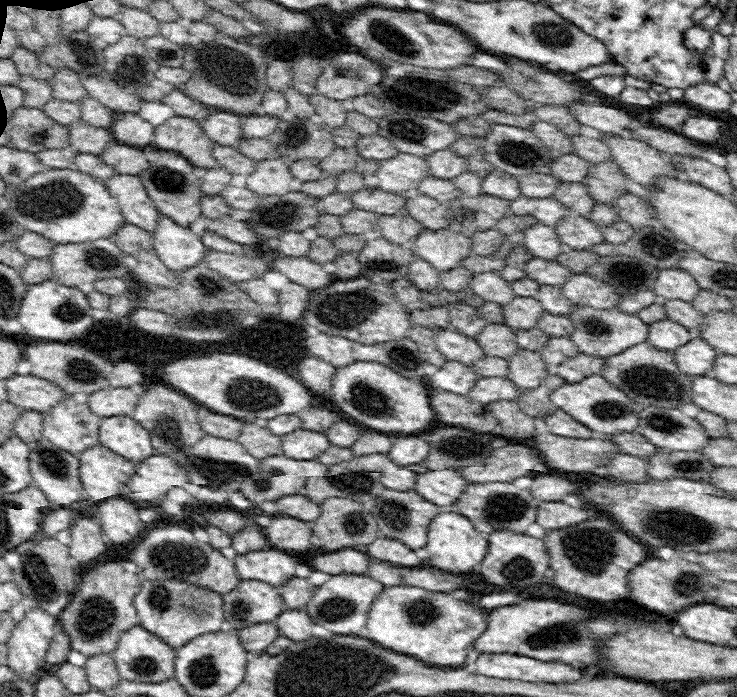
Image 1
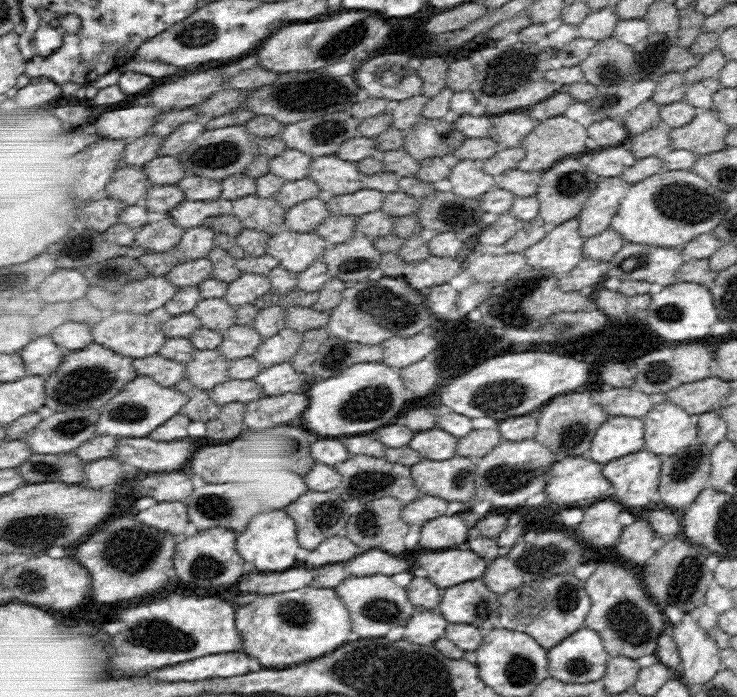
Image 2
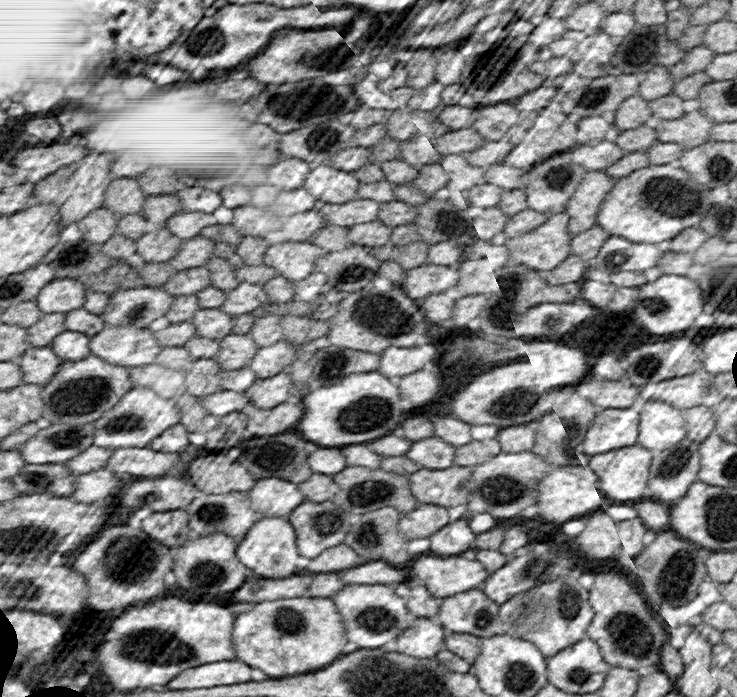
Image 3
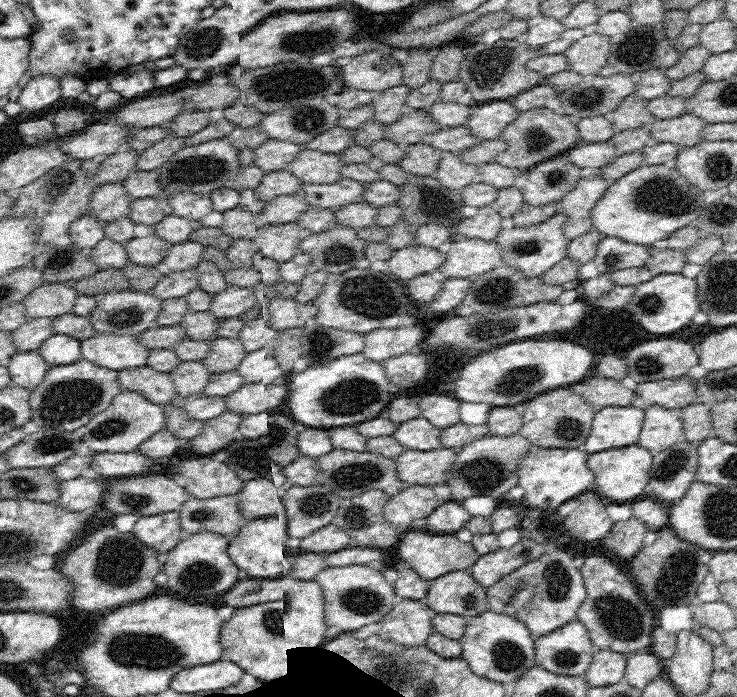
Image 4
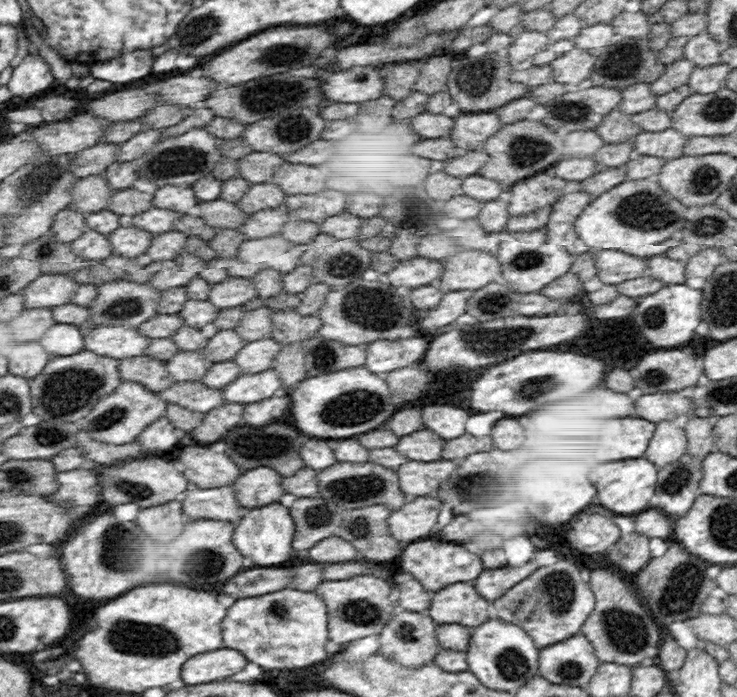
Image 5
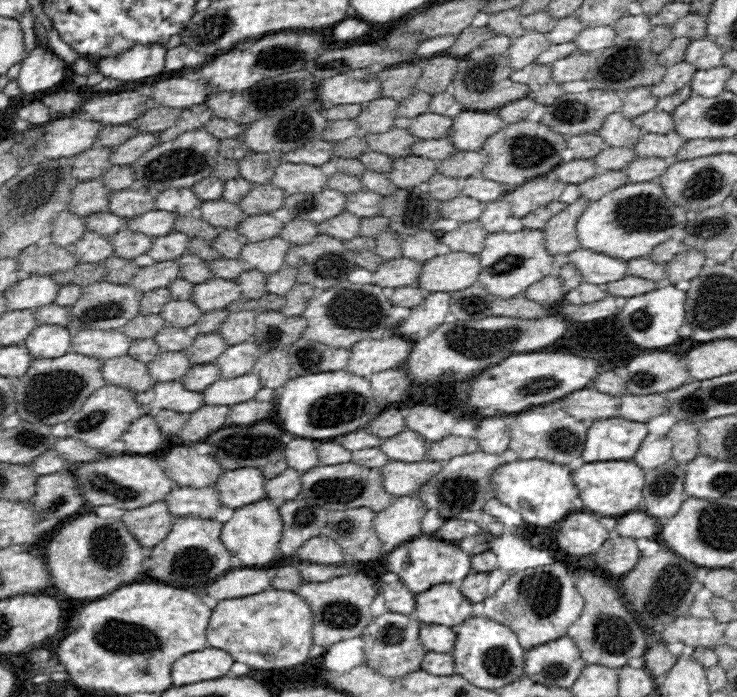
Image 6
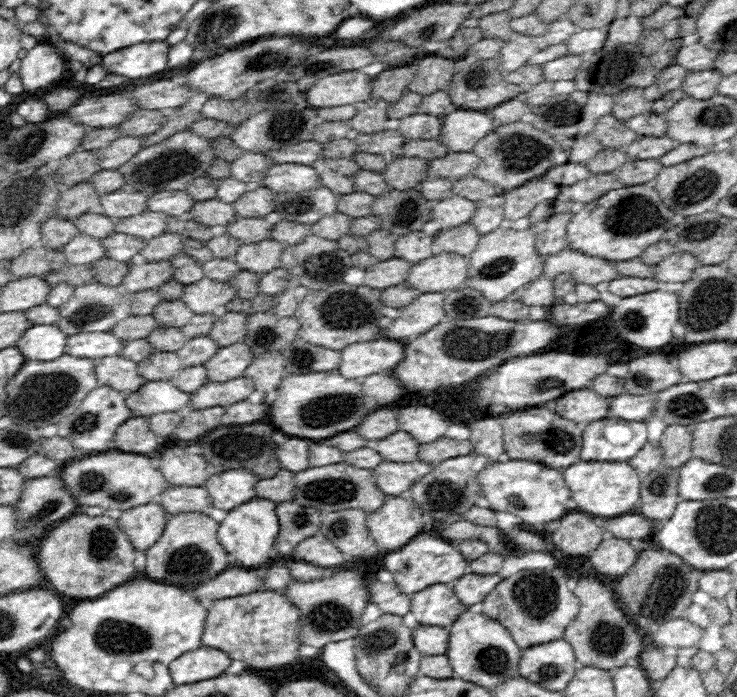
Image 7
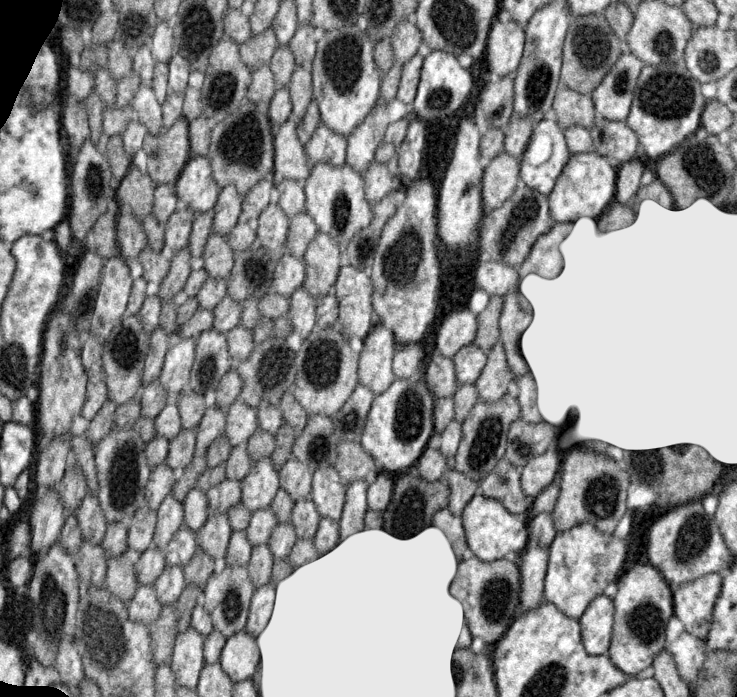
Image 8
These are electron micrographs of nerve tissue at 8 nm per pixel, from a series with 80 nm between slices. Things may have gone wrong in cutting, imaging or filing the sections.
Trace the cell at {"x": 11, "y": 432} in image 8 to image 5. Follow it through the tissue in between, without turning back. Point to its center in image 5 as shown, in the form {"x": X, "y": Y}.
{"x": 130, "y": 67}

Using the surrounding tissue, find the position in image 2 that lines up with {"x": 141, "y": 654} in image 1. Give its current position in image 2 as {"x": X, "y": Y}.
{"x": 586, "y": 654}

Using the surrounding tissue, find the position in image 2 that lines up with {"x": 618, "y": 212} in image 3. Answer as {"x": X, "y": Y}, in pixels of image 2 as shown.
{"x": 623, "y": 220}

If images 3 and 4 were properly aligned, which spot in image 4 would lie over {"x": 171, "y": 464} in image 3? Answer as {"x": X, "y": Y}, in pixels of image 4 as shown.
{"x": 167, "y": 467}

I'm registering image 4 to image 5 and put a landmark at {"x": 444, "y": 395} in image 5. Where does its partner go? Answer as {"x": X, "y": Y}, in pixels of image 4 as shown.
{"x": 434, "y": 384}

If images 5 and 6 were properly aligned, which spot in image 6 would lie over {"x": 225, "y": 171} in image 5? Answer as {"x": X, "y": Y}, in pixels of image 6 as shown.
{"x": 234, "y": 171}

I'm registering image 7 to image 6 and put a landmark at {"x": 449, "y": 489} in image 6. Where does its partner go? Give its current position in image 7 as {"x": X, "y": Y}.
{"x": 449, "y": 489}

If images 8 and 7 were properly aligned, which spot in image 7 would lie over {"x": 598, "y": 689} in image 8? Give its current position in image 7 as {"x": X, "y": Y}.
{"x": 138, "y": 688}

